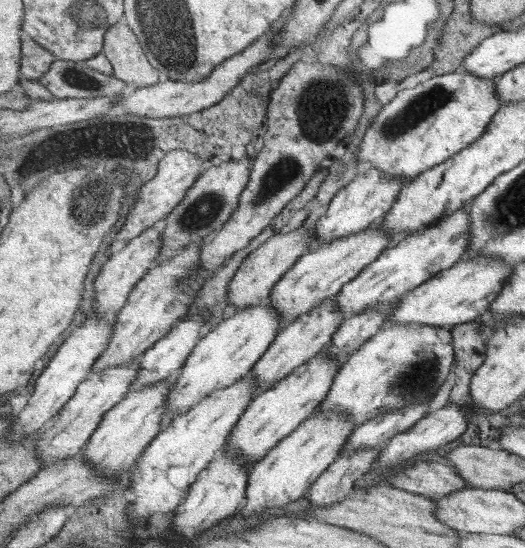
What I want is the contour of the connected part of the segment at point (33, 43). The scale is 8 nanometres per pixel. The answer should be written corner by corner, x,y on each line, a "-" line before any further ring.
26,37
23,41
21,75
29,80
39,80
51,68
57,57
35,39

